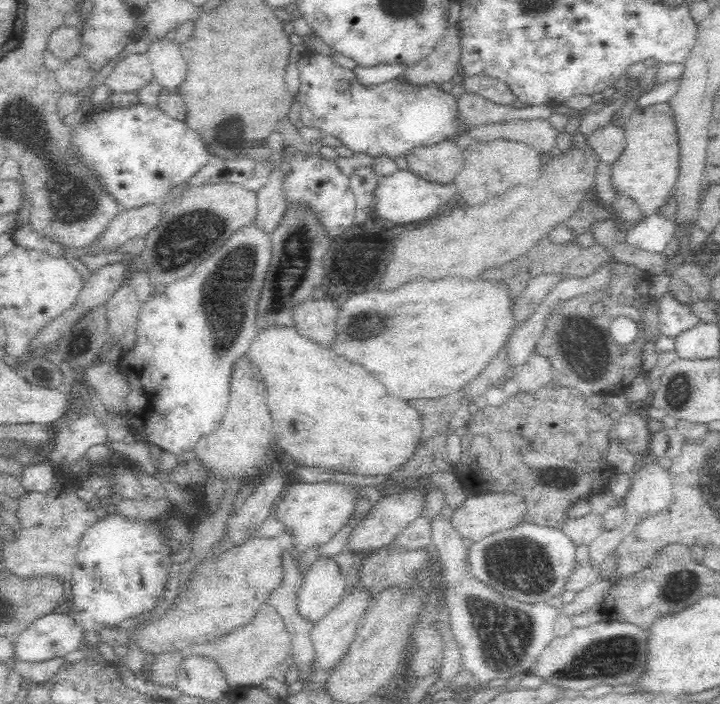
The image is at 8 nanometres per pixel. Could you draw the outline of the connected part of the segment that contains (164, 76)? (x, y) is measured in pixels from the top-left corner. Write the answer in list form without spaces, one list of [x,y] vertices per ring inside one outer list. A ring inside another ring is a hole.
[[[171,36],[160,38],[149,46],[149,60],[154,68],[154,77],[163,91],[177,93],[177,88],[186,78],[186,60],[180,56],[180,49]]]

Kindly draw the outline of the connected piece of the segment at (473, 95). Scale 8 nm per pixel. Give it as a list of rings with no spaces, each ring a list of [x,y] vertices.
[[[465,90],[457,99],[461,109],[461,118],[473,124],[485,125],[491,123],[501,123],[516,119],[549,119],[554,112],[553,106],[548,104],[532,104],[509,107],[498,104],[486,98],[475,90]]]

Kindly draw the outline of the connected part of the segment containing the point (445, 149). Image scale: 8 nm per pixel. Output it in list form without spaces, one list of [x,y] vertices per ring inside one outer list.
[[[452,140],[433,146],[416,146],[405,157],[408,170],[436,182],[454,181],[464,164],[463,152]]]

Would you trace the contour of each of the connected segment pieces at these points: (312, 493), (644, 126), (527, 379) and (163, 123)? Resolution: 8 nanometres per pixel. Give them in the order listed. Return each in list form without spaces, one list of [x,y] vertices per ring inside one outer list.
[[[331,481],[287,485],[273,513],[293,531],[292,542],[298,546],[301,554],[308,548],[317,548],[330,542],[342,526],[354,520],[360,502],[366,499],[360,488],[358,485]]]
[[[669,101],[634,107],[622,126],[626,133],[626,150],[612,164],[611,181],[621,192],[631,194],[644,215],[657,212],[673,195],[681,173],[682,142],[678,137],[677,119]]]
[[[534,354],[524,366],[518,366],[514,370],[516,384],[520,386],[520,390],[526,390],[526,392],[540,388],[542,384],[552,380],[552,376],[554,376],[552,364],[548,362],[546,356],[540,356],[540,354]]]
[[[143,103],[109,110],[101,115],[88,113],[71,129],[71,134],[75,135],[75,142],[78,142],[82,155],[93,162],[101,178],[105,179],[105,185],[109,186],[109,191],[124,206],[144,206],[165,199],[172,189],[180,189],[210,161],[218,158],[214,151],[209,151],[197,130],[192,130],[185,122],[172,118],[159,107],[152,108]]]

